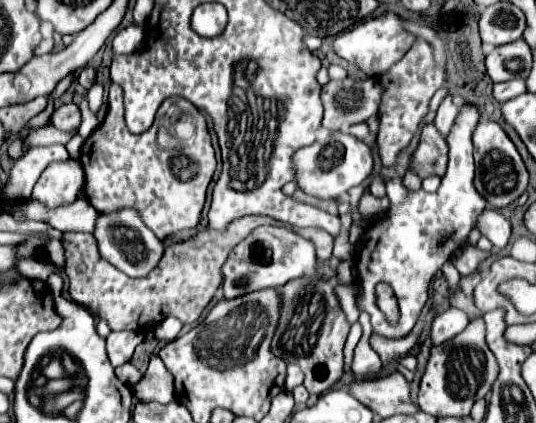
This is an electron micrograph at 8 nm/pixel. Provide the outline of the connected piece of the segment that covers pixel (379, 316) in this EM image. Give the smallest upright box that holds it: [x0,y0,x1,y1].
[357,104,487,338]

